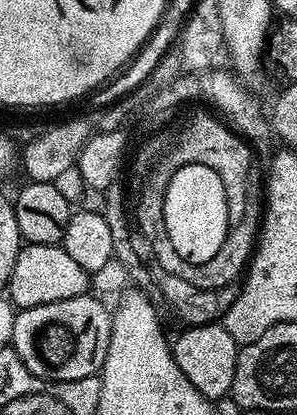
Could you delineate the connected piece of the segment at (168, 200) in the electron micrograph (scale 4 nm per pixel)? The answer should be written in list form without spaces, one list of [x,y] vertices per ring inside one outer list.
[[[190,163],[174,168],[167,183],[167,192],[163,195],[163,230],[169,233],[169,240],[178,256],[191,264],[212,261],[225,245],[231,226],[225,185],[221,185],[221,177],[217,177],[209,165]]]

